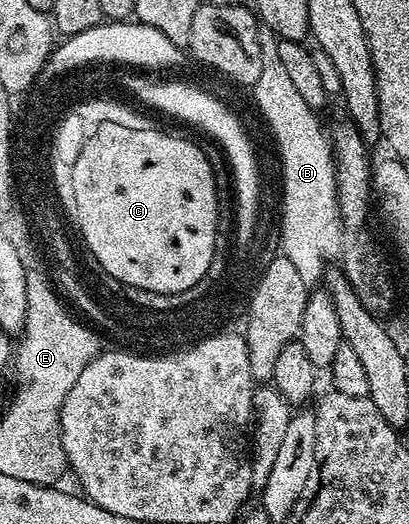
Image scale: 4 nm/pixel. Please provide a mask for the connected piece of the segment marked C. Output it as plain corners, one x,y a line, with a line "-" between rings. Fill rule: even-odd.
106,125
98,132
98,138
82,150
82,158
78,158
78,170
74,170
74,190
78,190
78,218
82,218
82,226
77,233
86,241
88,249
105,274
110,274
123,287
134,287
148,292
174,294
190,289
205,277
218,242
218,186
214,183
214,170
206,159
206,154
194,142
186,138
177,138
174,134
165,134
162,130
146,130
133,127
125,130
121,126

